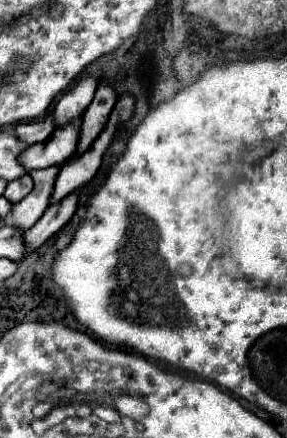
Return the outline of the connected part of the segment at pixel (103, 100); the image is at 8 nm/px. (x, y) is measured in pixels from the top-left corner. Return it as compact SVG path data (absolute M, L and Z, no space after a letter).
M99 84L93 102L89 104L89 108L85 110L83 118L81 118L81 128L79 128L79 142L77 142L77 152L75 158L81 156L93 142L95 138L101 134L101 130L105 128L109 114L113 110L117 102L117 94L111 86L107 84Z

